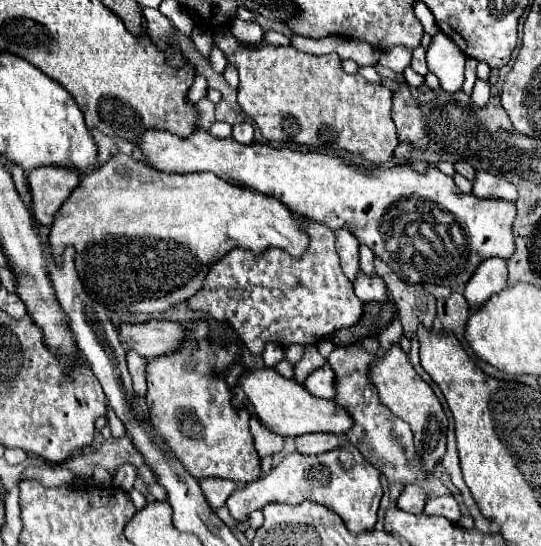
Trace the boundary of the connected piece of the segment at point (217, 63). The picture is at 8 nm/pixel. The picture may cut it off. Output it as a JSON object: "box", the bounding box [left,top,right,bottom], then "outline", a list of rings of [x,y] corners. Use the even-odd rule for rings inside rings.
{"box":[209,46,227,72],"outline":[[[213,46],[213,50],[211,50],[211,54],[209,54],[209,62],[211,62],[211,66],[213,66],[213,70],[215,72],[223,72],[225,70],[225,66],[227,66],[227,62],[225,62],[225,56],[219,52],[219,48],[215,48]]]}

